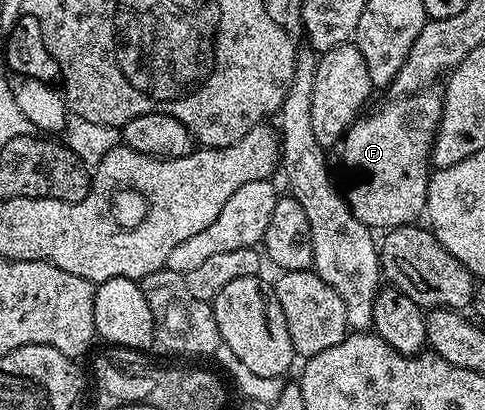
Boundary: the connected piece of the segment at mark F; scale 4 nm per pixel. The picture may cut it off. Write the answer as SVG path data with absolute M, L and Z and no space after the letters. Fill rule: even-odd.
M428 88L415 94L392 97L392 102L385 103L380 110L375 110L372 114L367 112L356 118L341 139L337 153L347 204L351 207L353 216L357 216L357 220L376 231L386 232L396 226L412 225L418 219L415 217L418 214L420 217L426 211L429 177L427 166L429 167L431 162L431 145L435 142L435 134L439 130L443 115L443 94L437 91L438 89Z

